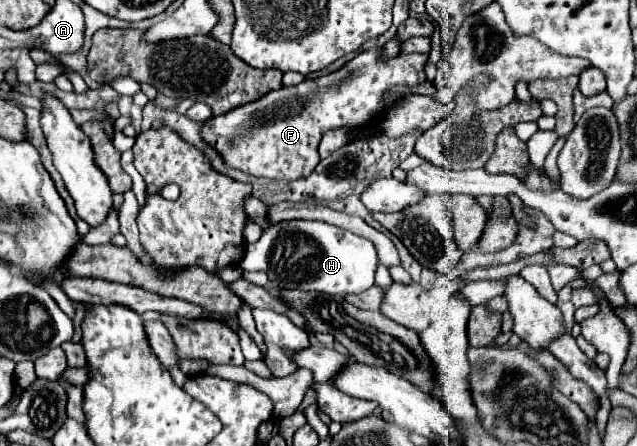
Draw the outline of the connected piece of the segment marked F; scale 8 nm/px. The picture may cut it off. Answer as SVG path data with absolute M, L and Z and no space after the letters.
M372 47L356 55L352 61L348 61L344 67L340 67L334 73L316 77L316 79L304 79L298 85L292 87L280 87L278 91L268 91L262 95L262 99L256 99L254 103L246 103L242 107L236 107L234 111L228 111L226 115L214 115L202 125L202 139L216 149L224 163L228 167L234 167L242 173L254 175L254 177L266 177L266 179L284 179L284 181L296 181L310 175L318 163L318 143L322 135L334 127L354 127L358 131L374 131L378 121L396 107L396 101L386 101L386 93L392 87L418 87L426 81L424 65L433 63L433 56L428 53L400 53L392 59L382 59L382 47Z

